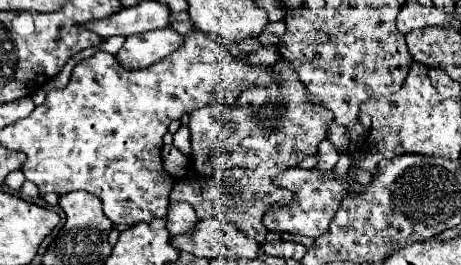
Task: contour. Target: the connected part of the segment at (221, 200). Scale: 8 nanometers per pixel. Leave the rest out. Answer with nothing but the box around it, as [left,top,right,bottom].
[171,60,333,244]

